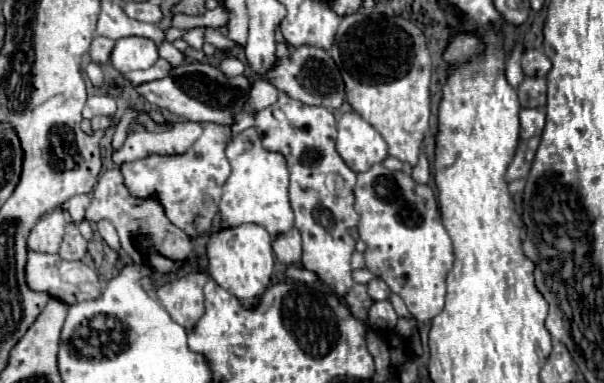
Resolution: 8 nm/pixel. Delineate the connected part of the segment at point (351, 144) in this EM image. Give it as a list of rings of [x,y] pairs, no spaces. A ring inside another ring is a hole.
[[[347,112],[337,122],[337,152],[351,170],[367,172],[373,164],[383,162],[387,144],[357,112]]]

